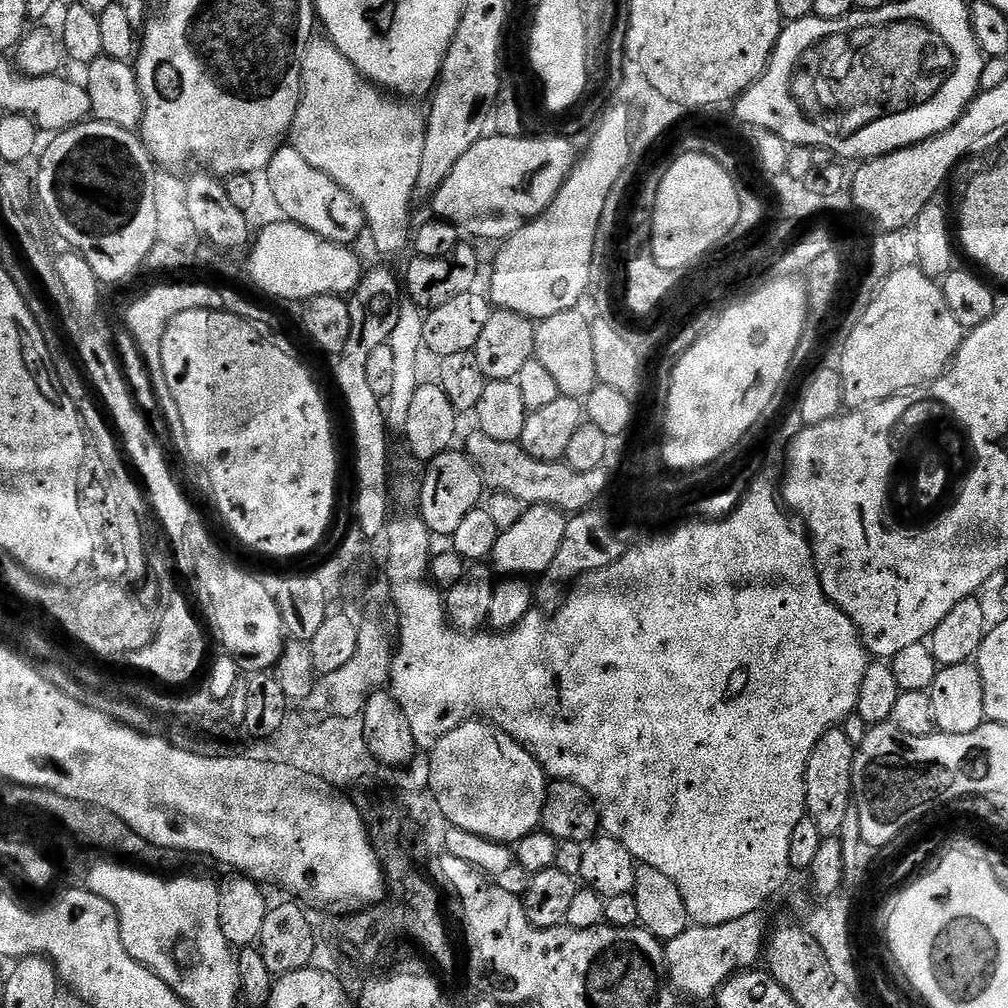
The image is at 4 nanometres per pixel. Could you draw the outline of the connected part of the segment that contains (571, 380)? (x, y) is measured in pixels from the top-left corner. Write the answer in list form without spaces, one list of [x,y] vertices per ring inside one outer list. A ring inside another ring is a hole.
[[[562,310],[562,314],[550,314],[550,318],[536,324],[536,355],[538,362],[554,377],[562,396],[569,396],[581,402],[600,383],[598,365],[594,362],[594,330],[592,320],[584,317],[580,310]]]

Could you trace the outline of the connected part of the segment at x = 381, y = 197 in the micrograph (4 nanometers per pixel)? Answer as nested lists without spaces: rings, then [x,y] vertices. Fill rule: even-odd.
[[[313,35],[302,54],[302,82],[300,105],[290,133],[290,144],[302,154],[310,166],[328,175],[356,199],[364,211],[367,235],[380,256],[400,256],[409,250],[414,236],[412,200],[416,196],[418,170],[422,170],[422,146],[426,146],[424,125],[426,116],[415,108],[415,103],[405,102],[361,76],[342,54],[332,45],[327,35]]]

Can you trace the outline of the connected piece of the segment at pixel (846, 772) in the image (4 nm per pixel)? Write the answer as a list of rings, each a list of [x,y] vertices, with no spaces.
[[[843,727],[830,729],[814,746],[810,762],[806,766],[806,815],[818,825],[823,836],[839,836],[846,810],[854,803],[852,795],[852,775],[857,747],[852,745]]]

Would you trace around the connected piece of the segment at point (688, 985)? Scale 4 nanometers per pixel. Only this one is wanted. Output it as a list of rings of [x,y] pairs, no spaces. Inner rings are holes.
[[[755,912],[746,914],[746,918],[734,918],[734,922],[726,922],[722,926],[689,926],[682,934],[678,934],[678,938],[667,941],[664,944],[664,960],[670,969],[670,983],[673,989],[681,997],[711,1001],[732,976],[755,969],[759,960],[761,963],[762,953],[766,948],[766,931],[764,932],[762,917],[760,912]]]

